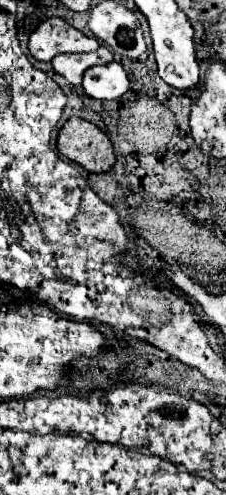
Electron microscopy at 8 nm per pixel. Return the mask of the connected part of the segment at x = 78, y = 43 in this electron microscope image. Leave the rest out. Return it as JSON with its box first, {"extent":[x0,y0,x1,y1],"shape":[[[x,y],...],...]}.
{"extent":[29,17,99,61],"shape":[[[49,17],[29,37],[29,53],[39,61],[51,61],[57,53],[87,53],[99,47],[97,39],[89,39],[61,17]]]}

